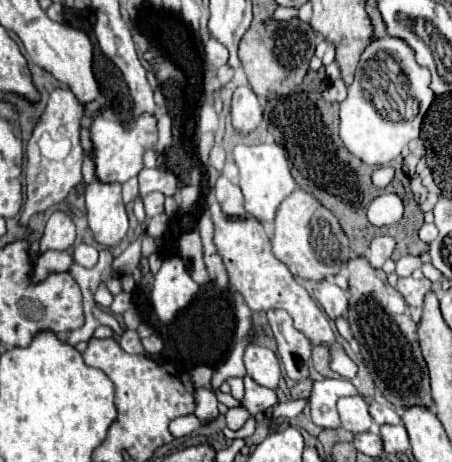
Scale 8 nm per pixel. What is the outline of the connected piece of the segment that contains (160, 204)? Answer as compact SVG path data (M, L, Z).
M150 193L144 199L144 211L148 217L154 217L164 211L164 195L162 193Z

